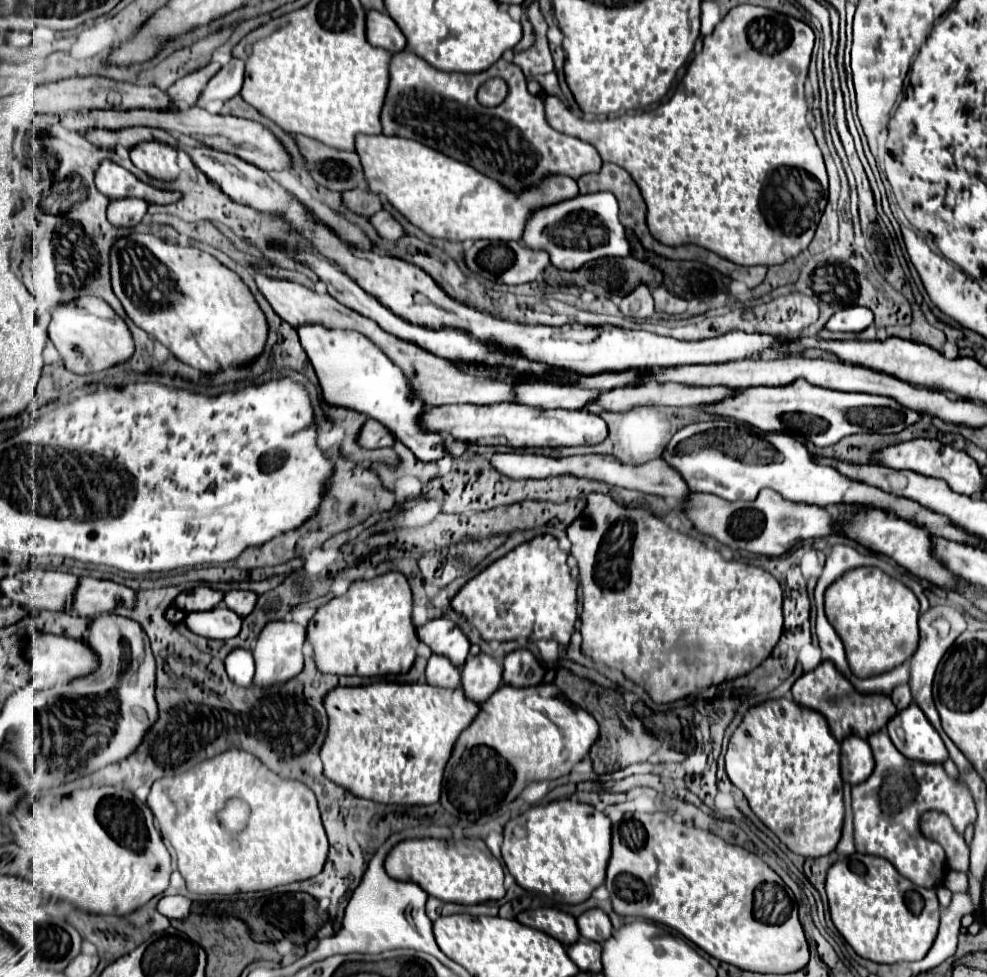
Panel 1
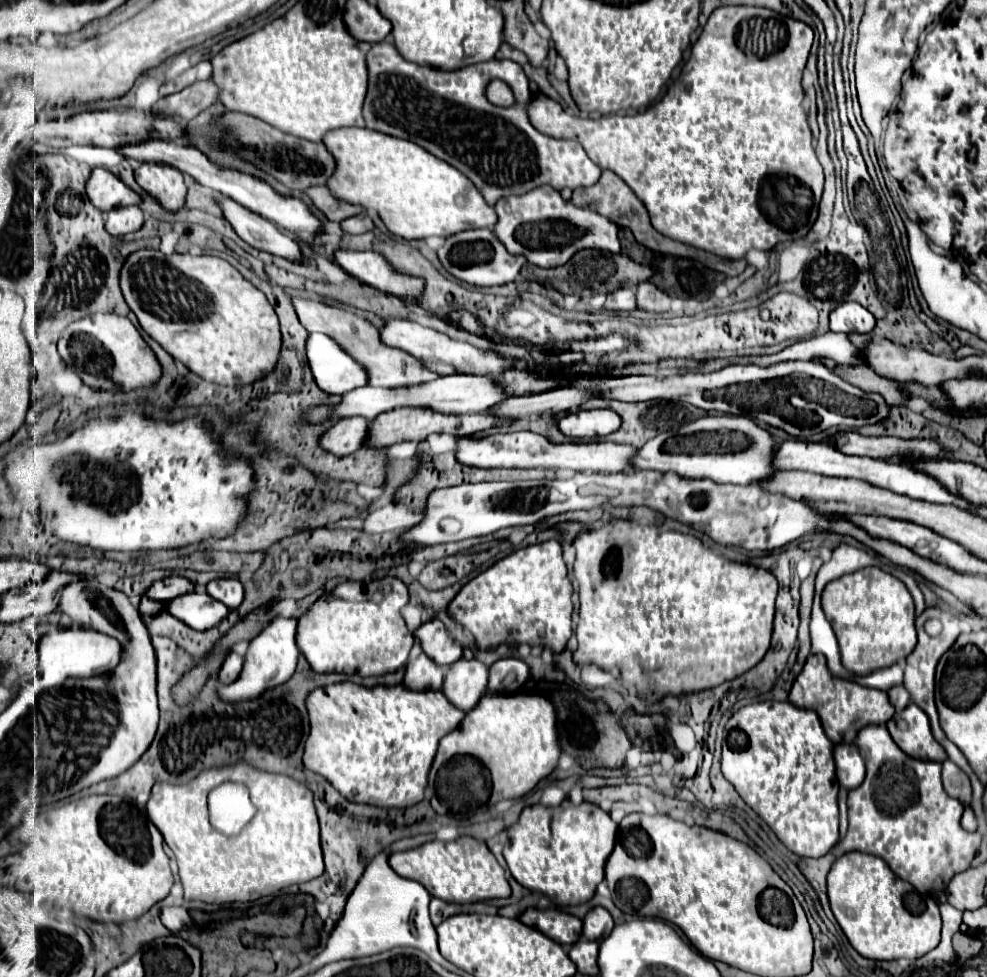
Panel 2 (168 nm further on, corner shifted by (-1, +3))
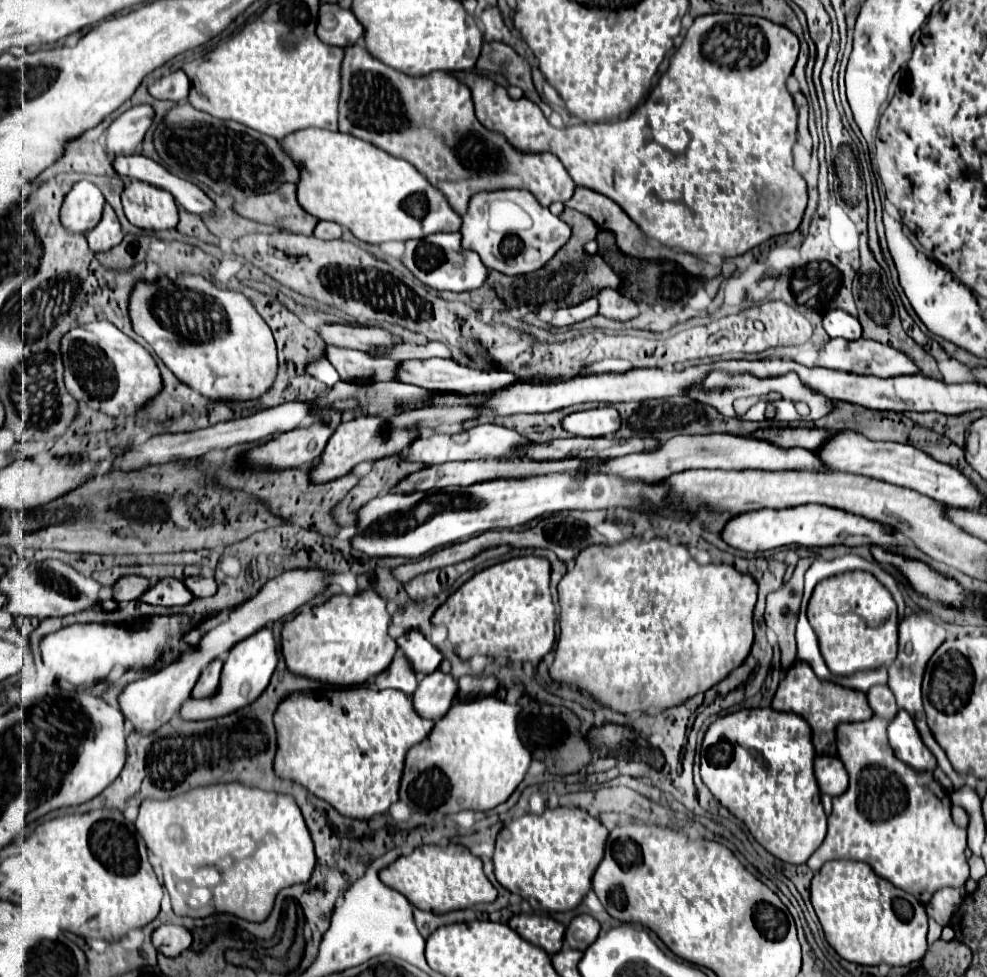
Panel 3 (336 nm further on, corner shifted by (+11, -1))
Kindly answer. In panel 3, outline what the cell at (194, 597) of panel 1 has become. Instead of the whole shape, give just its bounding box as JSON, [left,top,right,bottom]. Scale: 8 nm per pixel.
[113,575,149,601]

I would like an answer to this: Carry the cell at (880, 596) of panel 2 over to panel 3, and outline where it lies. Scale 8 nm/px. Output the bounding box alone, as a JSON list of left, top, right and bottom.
[807,571,897,677]

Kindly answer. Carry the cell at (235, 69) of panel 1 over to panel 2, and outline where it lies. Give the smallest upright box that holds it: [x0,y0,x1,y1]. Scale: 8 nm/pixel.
[151,79,219,121]

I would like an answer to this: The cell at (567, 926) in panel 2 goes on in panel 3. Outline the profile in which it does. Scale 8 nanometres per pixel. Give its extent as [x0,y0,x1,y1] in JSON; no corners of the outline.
[509,915,565,955]

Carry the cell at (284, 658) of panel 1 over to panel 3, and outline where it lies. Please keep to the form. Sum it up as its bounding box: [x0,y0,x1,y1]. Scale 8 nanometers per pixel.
[179,627,277,721]

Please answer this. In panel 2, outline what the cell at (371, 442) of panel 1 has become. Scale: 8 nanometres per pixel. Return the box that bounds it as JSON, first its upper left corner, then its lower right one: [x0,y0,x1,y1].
[321,417,371,457]

